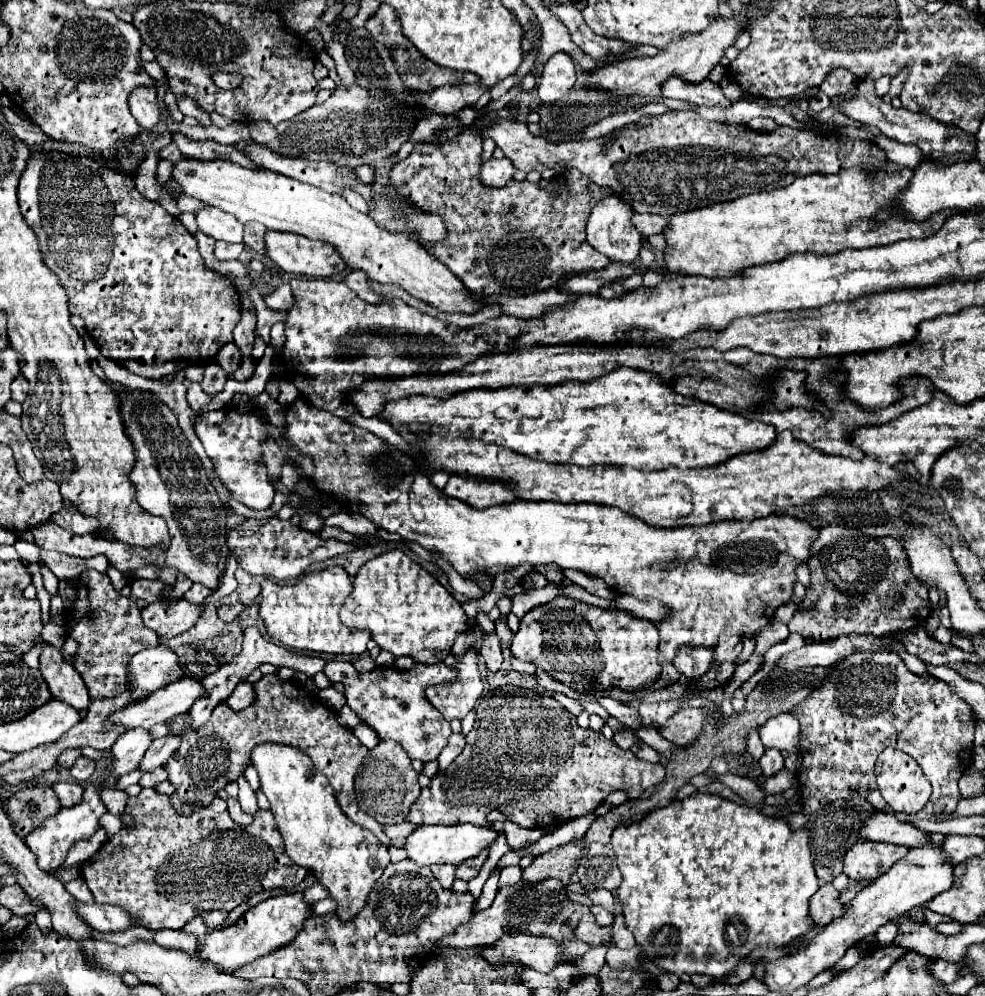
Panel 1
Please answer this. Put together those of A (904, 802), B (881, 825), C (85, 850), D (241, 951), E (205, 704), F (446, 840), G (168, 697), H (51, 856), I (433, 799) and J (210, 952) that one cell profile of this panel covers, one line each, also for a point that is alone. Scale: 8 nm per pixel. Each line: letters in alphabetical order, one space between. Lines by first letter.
A
B
C
D J
E
F
G
H
I

